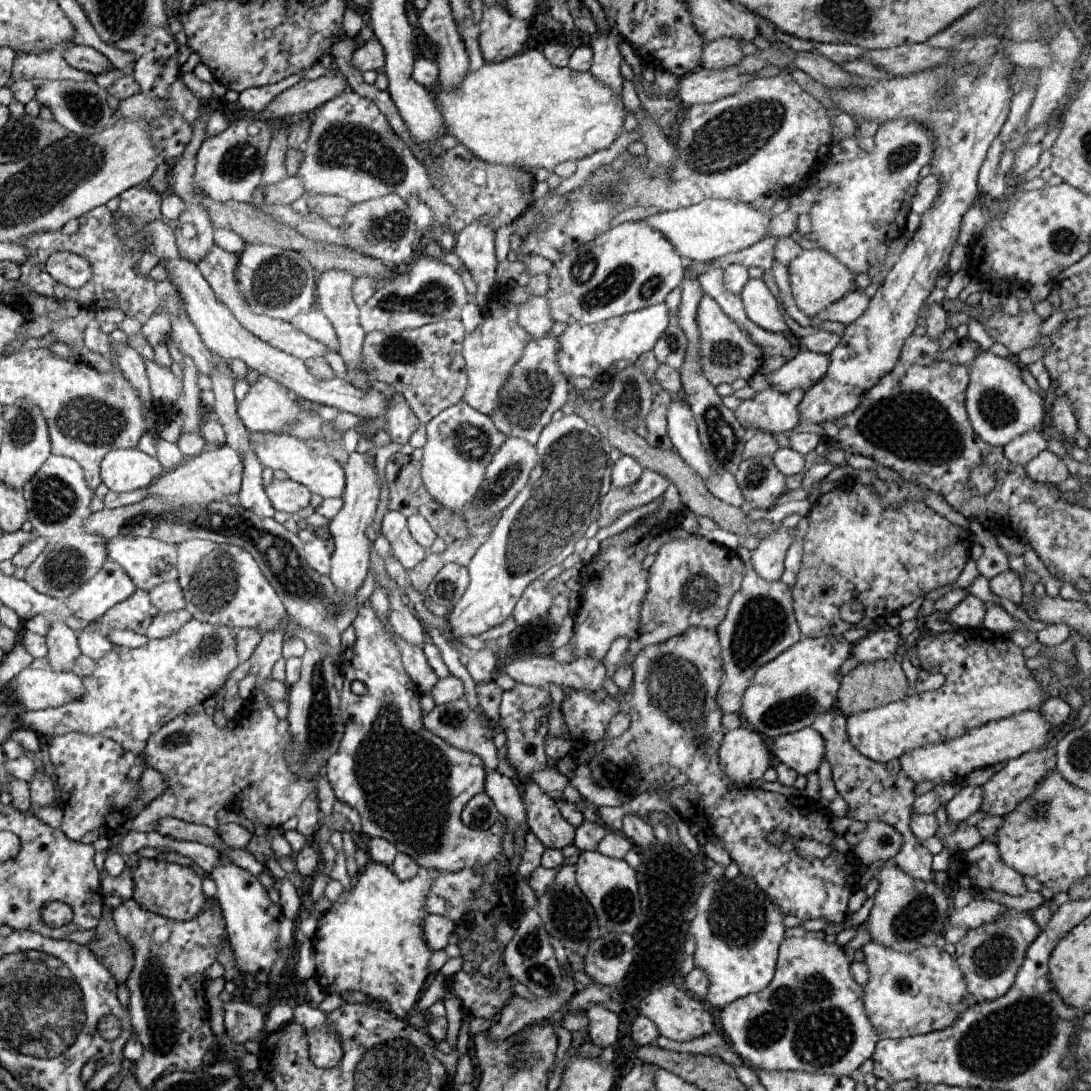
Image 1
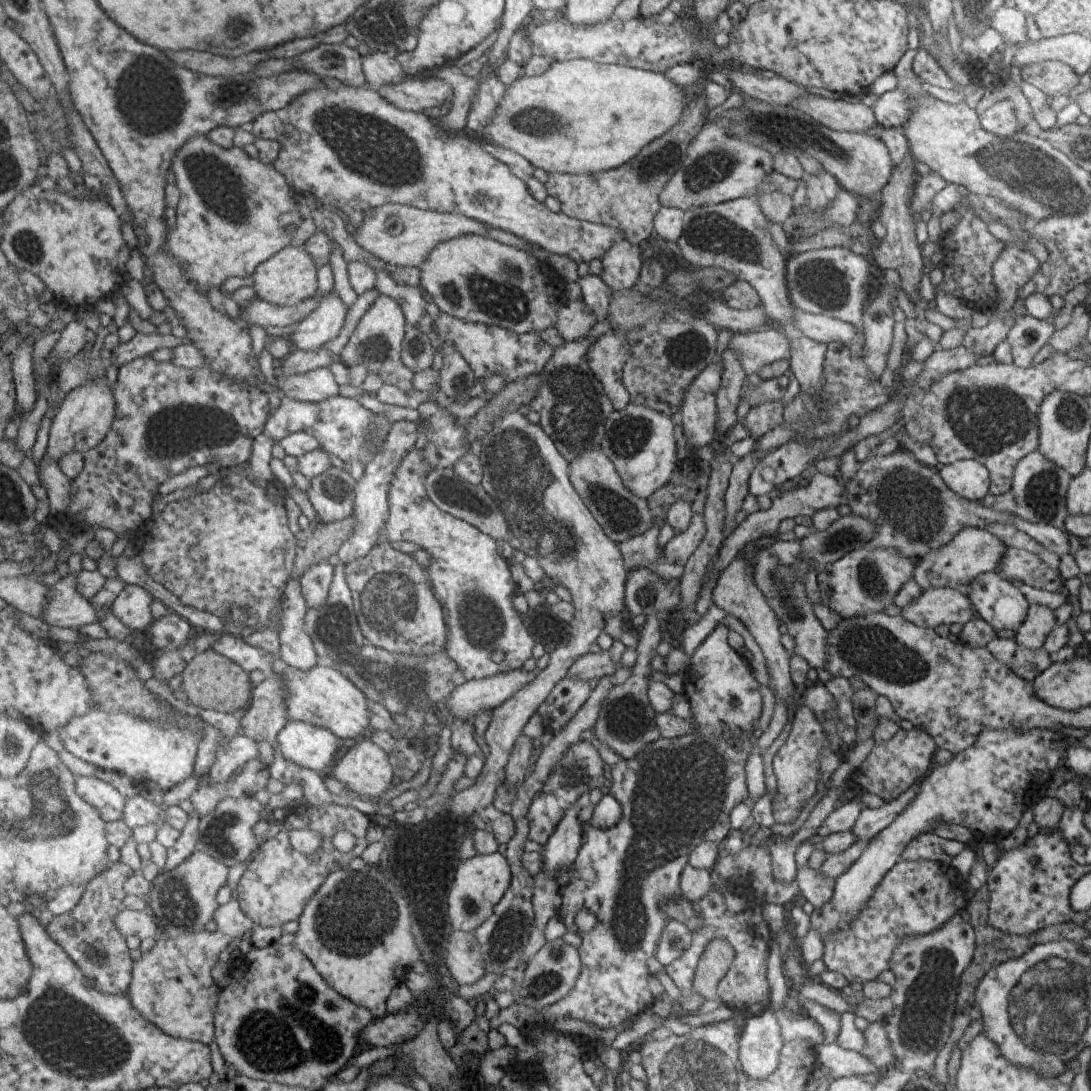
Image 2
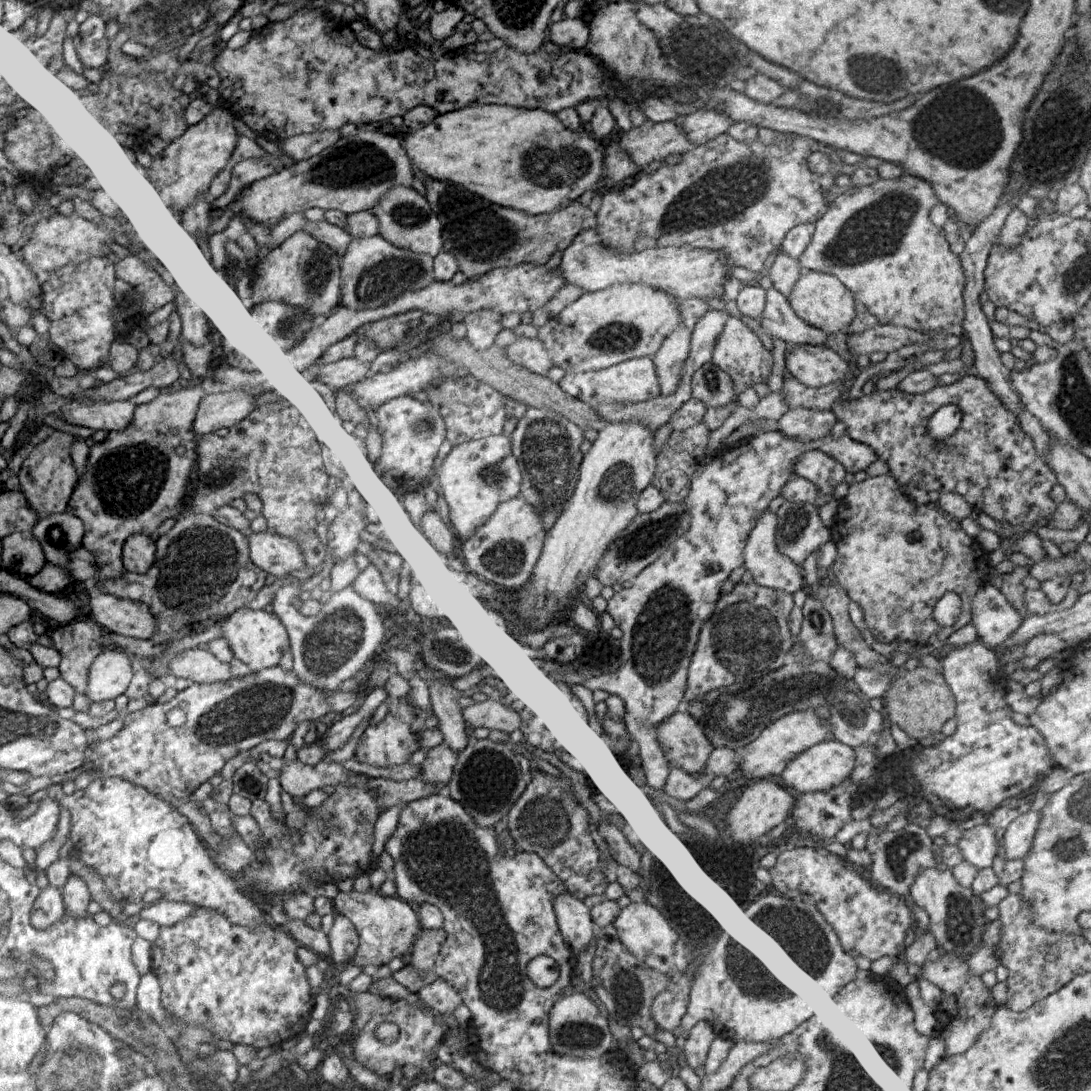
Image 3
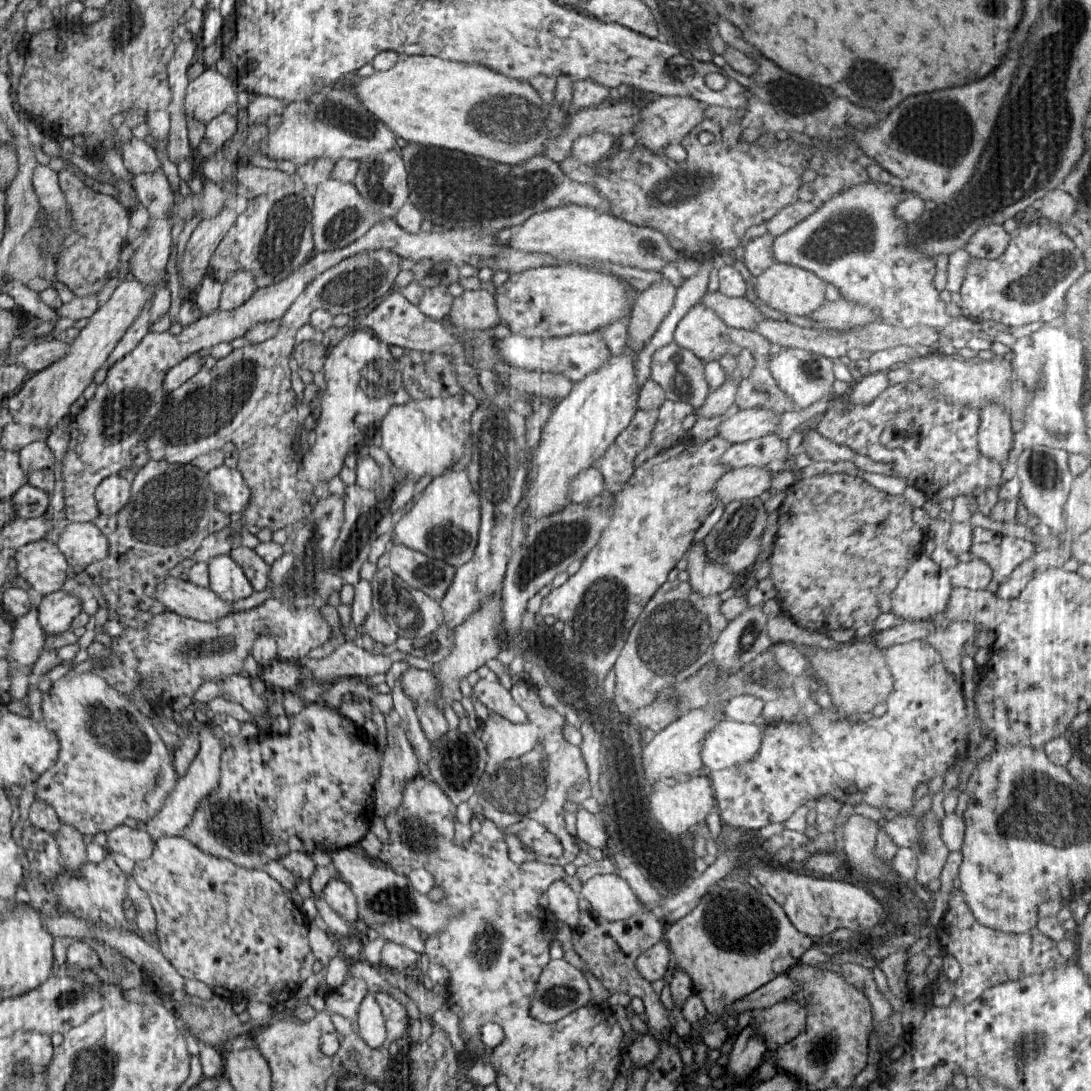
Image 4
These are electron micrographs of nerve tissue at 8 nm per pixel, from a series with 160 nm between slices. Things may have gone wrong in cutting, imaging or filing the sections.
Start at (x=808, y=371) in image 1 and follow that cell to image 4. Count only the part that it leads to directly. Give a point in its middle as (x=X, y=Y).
(x=743, y=426)

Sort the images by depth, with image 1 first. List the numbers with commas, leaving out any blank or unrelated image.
1, 2, 3, 4

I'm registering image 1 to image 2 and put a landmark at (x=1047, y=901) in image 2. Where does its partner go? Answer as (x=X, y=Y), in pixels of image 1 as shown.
(x=43, y=901)

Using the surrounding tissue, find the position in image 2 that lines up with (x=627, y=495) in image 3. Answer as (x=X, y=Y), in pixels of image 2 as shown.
(x=503, y=464)

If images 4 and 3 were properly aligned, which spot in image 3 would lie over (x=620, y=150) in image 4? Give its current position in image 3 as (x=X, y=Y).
(x=633, y=185)

